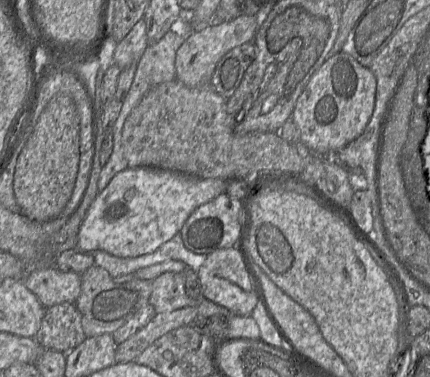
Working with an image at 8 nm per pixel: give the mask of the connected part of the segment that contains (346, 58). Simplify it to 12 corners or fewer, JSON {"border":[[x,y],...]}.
{"border":[[341,51],[292,113],[302,144],[335,155],[373,114],[371,70]]}

